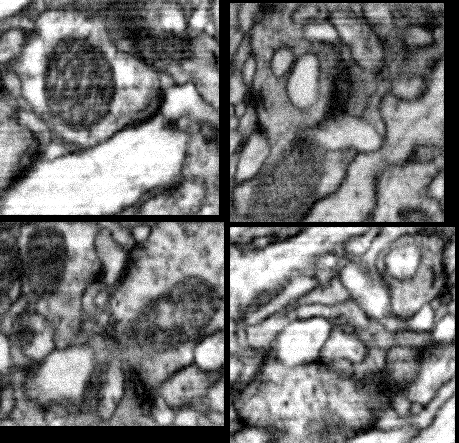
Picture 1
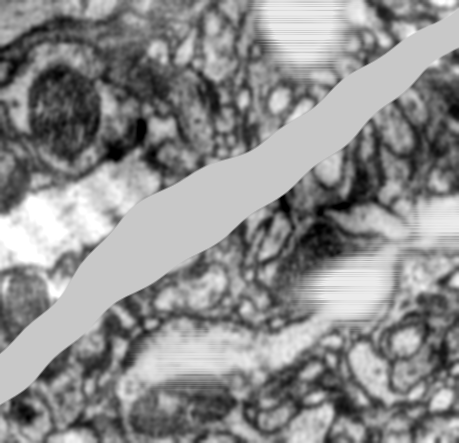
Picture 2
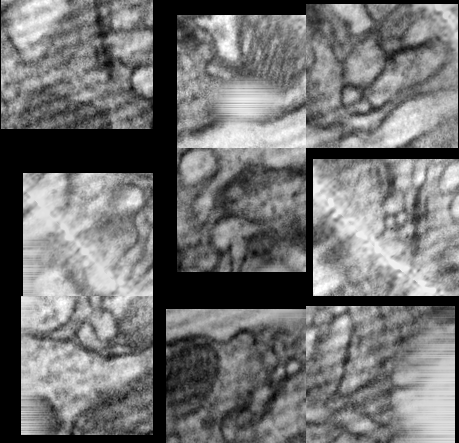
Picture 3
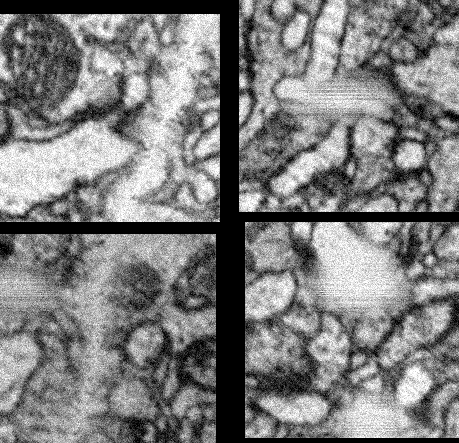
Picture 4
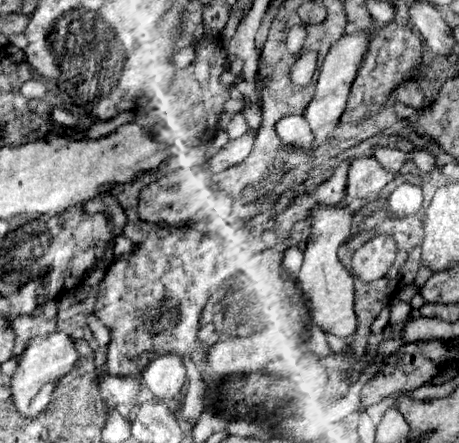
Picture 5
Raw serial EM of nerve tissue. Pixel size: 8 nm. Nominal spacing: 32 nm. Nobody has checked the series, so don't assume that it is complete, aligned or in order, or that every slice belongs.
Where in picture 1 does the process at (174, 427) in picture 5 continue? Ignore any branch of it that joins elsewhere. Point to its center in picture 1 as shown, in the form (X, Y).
(186, 421)

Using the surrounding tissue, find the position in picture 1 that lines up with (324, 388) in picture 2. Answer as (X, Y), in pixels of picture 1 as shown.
(315, 303)

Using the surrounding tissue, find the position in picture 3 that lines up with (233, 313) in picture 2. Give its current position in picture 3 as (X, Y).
(73, 336)

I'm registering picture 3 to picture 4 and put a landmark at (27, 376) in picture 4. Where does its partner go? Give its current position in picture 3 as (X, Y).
(57, 29)

